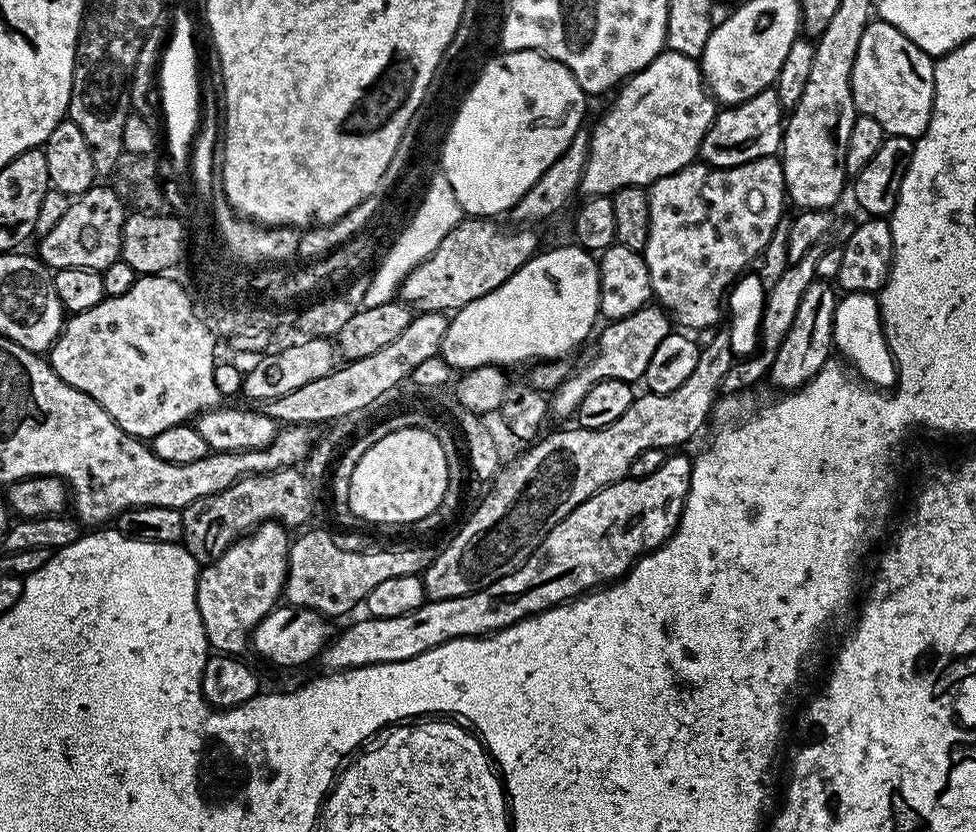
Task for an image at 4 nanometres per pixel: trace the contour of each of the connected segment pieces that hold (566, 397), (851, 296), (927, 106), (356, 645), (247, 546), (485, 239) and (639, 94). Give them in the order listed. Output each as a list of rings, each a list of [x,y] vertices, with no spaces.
[[[645,306],[634,310],[621,320],[613,320],[603,325],[605,328],[599,329],[595,337],[596,349],[593,350],[592,356],[588,356],[581,362],[574,371],[563,380],[556,391],[550,396],[550,412],[553,417],[568,422],[575,417],[576,408],[590,394],[590,386],[594,386],[603,380],[617,380],[635,385],[643,381],[646,374],[646,365],[650,363],[650,358],[654,350],[662,343],[662,338],[666,338],[670,331],[670,317],[663,308],[659,306]]]
[[[849,292],[839,297],[834,314],[832,339],[835,351],[841,352],[839,355],[855,369],[859,379],[880,390],[888,390],[895,385],[898,379],[896,362],[892,358],[892,351],[888,349],[884,325],[880,323],[880,306],[875,295],[867,292]]]
[[[876,18],[866,26],[852,71],[852,97],[859,115],[874,118],[889,136],[905,136],[915,141],[923,136],[932,117],[934,102],[933,57],[925,54],[902,30]]]
[[[680,454],[669,455],[662,462],[662,466],[658,466],[658,470],[654,470],[654,474],[646,474],[646,478],[625,478],[619,480],[617,484],[608,484],[600,492],[595,492],[589,500],[582,502],[573,510],[566,518],[562,518],[562,522],[558,526],[554,526],[554,530],[550,530],[550,534],[546,534],[546,538],[538,546],[538,550],[534,550],[534,554],[530,554],[530,558],[522,566],[518,566],[518,570],[514,570],[510,574],[506,574],[506,578],[498,578],[498,582],[494,582],[490,586],[486,586],[482,590],[478,590],[474,594],[466,594],[462,598],[446,598],[445,600],[429,600],[425,599],[422,606],[418,606],[418,610],[410,610],[410,614],[398,614],[398,618],[363,618],[357,624],[352,624],[340,637],[329,639],[323,653],[325,669],[328,672],[342,672],[345,668],[361,668],[362,666],[370,666],[371,664],[389,664],[390,662],[402,662],[414,658],[418,654],[422,654],[426,650],[434,650],[438,646],[442,646],[451,640],[464,640],[468,636],[486,636],[493,632],[501,632],[503,628],[509,628],[512,624],[516,624],[519,620],[525,620],[527,616],[537,616],[540,612],[546,611],[547,608],[557,608],[559,604],[567,604],[570,600],[575,600],[577,596],[583,596],[584,593],[593,591],[605,582],[615,582],[632,569],[632,565],[636,563],[640,557],[648,552],[653,552],[655,548],[661,548],[669,538],[672,537],[676,527],[680,525],[680,515],[684,513],[684,503],[688,497],[688,487],[690,486],[690,478],[692,477],[692,460],[689,457],[676,456]]]
[[[259,524],[247,536],[235,540],[226,550],[226,554],[222,554],[222,558],[199,569],[196,577],[196,601],[208,643],[217,653],[240,654],[243,648],[247,649],[252,631],[256,629],[258,622],[262,622],[262,618],[266,618],[266,614],[270,614],[281,603],[288,582],[289,547],[290,536],[283,524]]]
[[[492,218],[461,219],[460,224],[454,226],[454,230],[450,230],[450,234],[442,238],[442,242],[438,242],[438,250],[434,250],[434,254],[425,258],[417,268],[410,270],[410,274],[400,284],[399,299],[417,313],[447,313],[449,310],[466,306],[490,294],[490,290],[502,286],[506,278],[512,277],[525,262],[532,259],[540,245],[538,245],[537,236],[532,232],[533,229],[508,227],[512,229],[510,230],[496,223],[500,222]]]
[[[667,50],[621,83],[616,94],[588,137],[588,161],[579,187],[585,197],[612,196],[624,187],[644,188],[658,178],[666,178],[688,167],[699,157],[702,138],[706,138],[706,130],[710,130],[718,111],[717,101],[705,85],[699,63],[691,56]]]

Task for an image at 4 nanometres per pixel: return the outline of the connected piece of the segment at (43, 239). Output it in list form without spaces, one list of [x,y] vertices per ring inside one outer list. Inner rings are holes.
[[[93,186],[88,192],[75,197],[69,203],[66,215],[54,226],[54,230],[50,230],[50,234],[39,237],[38,259],[48,269],[94,268],[103,270],[120,259],[126,204],[120,199],[115,187],[100,187]]]

